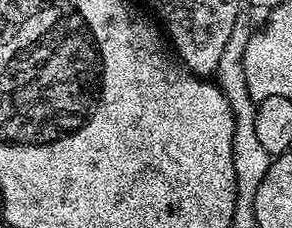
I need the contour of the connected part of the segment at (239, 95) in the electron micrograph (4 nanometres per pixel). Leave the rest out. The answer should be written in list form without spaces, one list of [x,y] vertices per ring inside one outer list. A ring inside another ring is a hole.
[[[241,16],[236,19],[234,32],[230,32],[230,40],[226,40],[226,48],[218,59],[218,68],[214,75],[216,85],[226,96],[226,100],[234,112],[234,124],[236,125],[234,128],[234,164],[240,168],[236,172],[236,209],[240,212],[251,211],[254,196],[258,196],[258,184],[262,184],[270,161],[270,155],[266,152],[266,148],[262,148],[261,142],[258,141],[258,135],[254,128],[257,101],[251,98],[250,88],[247,87],[244,53],[254,30],[253,27],[248,27],[246,18]]]

